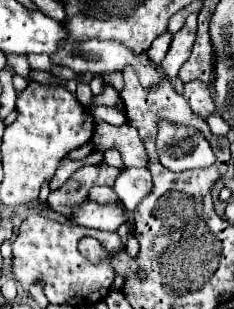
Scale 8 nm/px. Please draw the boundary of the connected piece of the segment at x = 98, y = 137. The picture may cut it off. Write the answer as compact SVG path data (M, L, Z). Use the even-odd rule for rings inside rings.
M96 120L92 142L98 148L96 152L114 150L114 148L122 152L122 160L126 166L146 166L148 164L148 154L144 150L144 144L138 138L138 132L130 124L112 126L104 120Z

